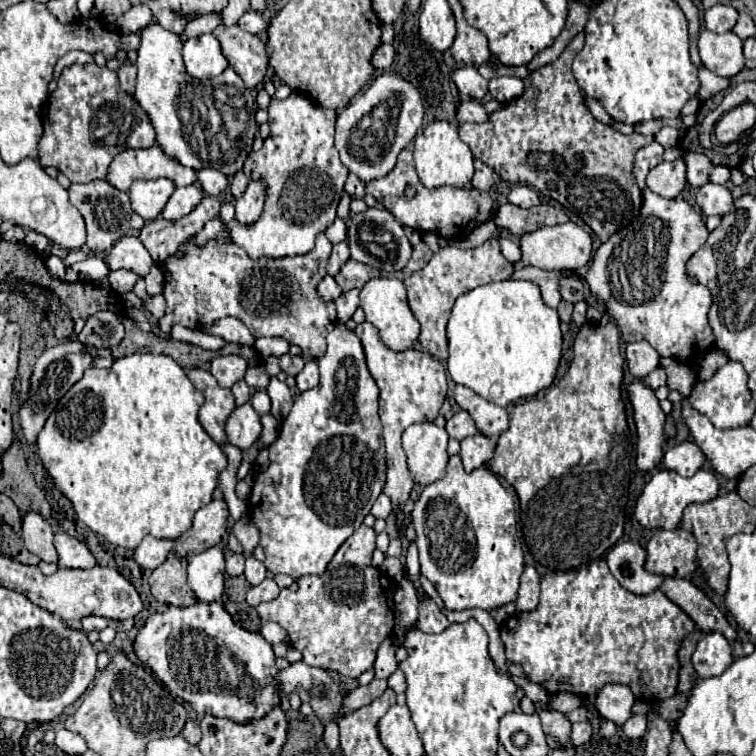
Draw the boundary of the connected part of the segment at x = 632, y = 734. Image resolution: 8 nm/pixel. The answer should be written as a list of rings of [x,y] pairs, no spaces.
[[[634,715],[620,729],[622,729],[622,735],[626,739],[642,739],[647,730],[647,717],[644,717],[644,715]]]

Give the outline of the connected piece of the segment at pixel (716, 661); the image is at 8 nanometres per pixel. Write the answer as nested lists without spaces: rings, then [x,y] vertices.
[[[706,633],[692,655],[692,665],[698,673],[698,677],[714,677],[722,675],[730,663],[734,661],[732,657],[732,647],[728,639],[720,633]]]

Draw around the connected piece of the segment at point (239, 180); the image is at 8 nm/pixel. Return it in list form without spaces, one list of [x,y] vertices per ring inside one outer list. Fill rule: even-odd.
[[[238,171],[238,173],[230,179],[230,189],[232,189],[232,195],[238,199],[238,197],[246,191],[248,183],[250,183],[250,179],[244,175],[244,171]]]

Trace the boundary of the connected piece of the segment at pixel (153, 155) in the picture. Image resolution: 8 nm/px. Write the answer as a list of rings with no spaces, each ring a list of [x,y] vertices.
[[[158,145],[148,149],[126,149],[114,157],[106,181],[120,191],[128,191],[136,179],[168,177],[176,185],[192,185],[196,171],[182,167],[160,151]]]

